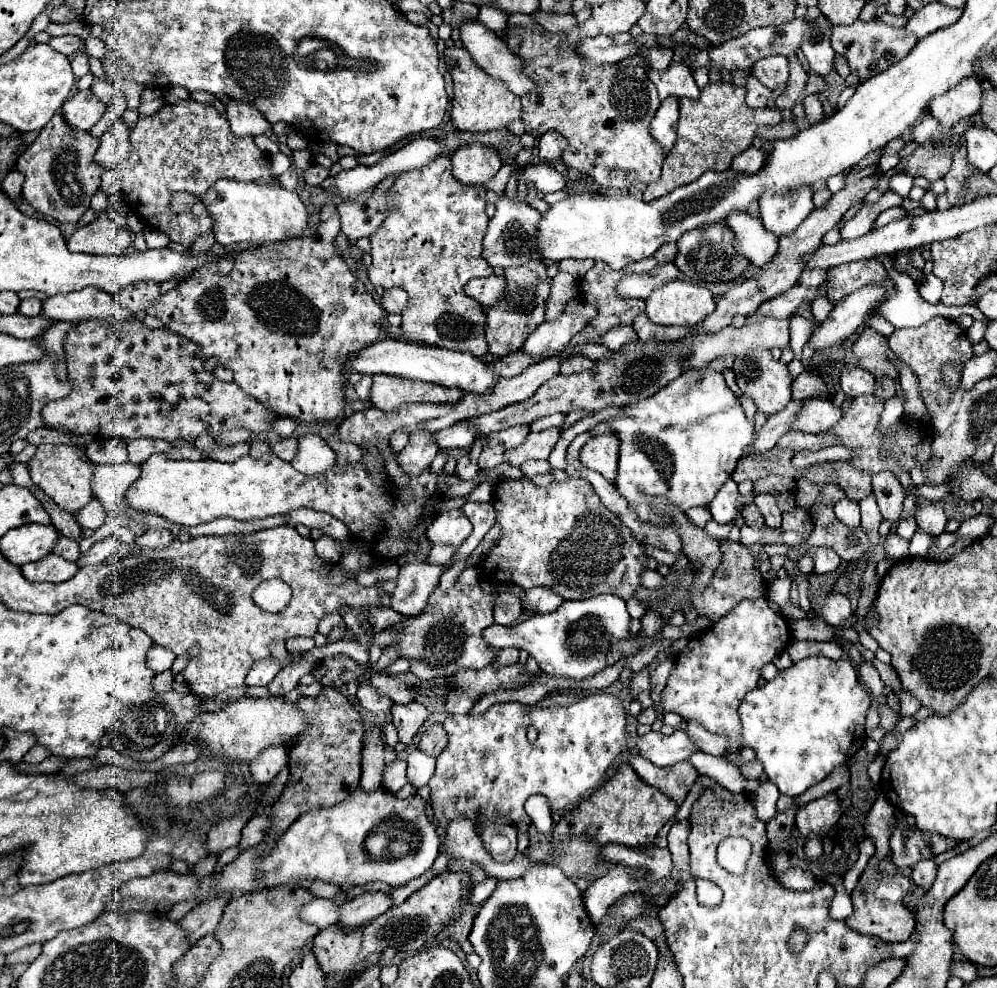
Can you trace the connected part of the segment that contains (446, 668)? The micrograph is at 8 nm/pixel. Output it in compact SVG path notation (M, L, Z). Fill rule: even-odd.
M453 585L447 593L435 589L423 613L399 629L397 643L403 657L413 659L411 673L423 681L435 677L451 677L455 669L483 669L493 661L493 653L483 641L483 629L493 625L493 603L497 593L485 593L479 585Z

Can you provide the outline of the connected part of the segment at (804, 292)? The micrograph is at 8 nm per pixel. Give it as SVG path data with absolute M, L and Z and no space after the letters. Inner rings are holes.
M793 287L791 291L785 291L781 295L777 295L773 301L765 301L763 305L757 307L757 313L751 313L747 317L747 323L751 323L753 319L763 319L763 317L791 317L795 313L795 309L803 303L803 301L813 301L819 295L819 287Z

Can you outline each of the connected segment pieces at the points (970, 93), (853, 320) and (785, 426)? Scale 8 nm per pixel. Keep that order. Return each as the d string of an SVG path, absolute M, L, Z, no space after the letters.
M965 77L959 85L955 85L955 89L949 89L945 95L935 97L935 101L929 105L929 111L939 123L951 127L959 119L977 113L979 107L981 81L977 77Z
M869 285L867 289L859 289L845 297L835 305L831 315L815 327L809 337L809 345L815 351L823 351L833 347L835 343L843 343L849 335L853 335L865 319L873 313L875 303L883 299L883 285Z
M791 399L783 411L779 411L775 415L769 415L767 421L765 421L765 425L757 433L757 439L753 443L753 453L765 453L765 451L773 449L775 443L777 443L777 439L791 429L791 423L795 421L795 415L803 409L803 405L807 401L809 399L805 399L805 401Z

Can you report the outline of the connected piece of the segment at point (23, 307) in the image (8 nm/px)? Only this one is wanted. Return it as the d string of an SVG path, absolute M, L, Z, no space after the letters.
M29 297L29 299L23 299L19 303L19 309L17 309L21 315L41 315L41 301L35 299L35 297Z

